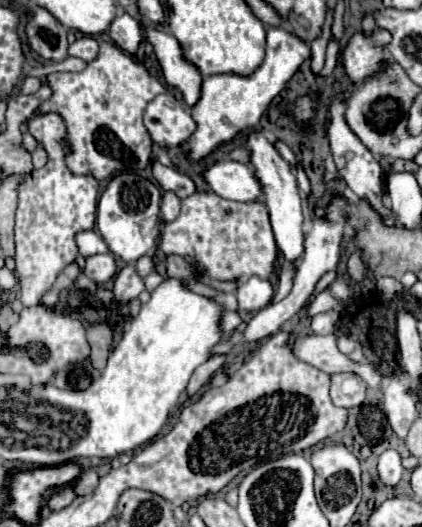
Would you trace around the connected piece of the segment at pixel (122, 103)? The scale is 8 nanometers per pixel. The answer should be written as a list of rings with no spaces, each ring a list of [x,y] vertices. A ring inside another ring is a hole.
[[[100,42],[98,56],[92,62],[88,62],[82,72],[48,74],[48,86],[52,88],[52,96],[40,104],[38,114],[54,112],[62,116],[66,124],[64,142],[70,148],[70,152],[66,154],[66,166],[72,174],[90,174],[96,180],[106,180],[112,178],[116,172],[124,170],[140,172],[152,164],[152,140],[148,132],[144,132],[142,114],[146,104],[158,94],[162,94],[166,88],[142,64],[134,62],[118,46],[110,42]]]

